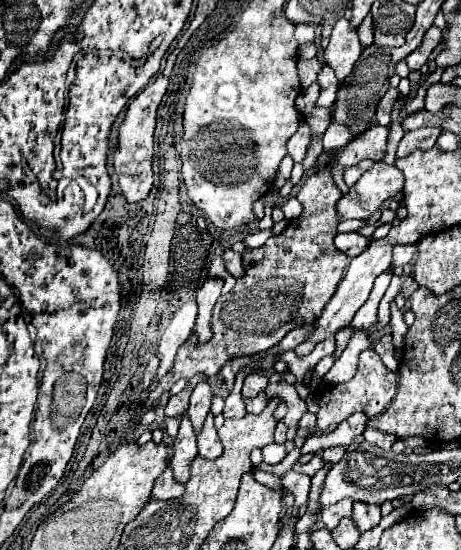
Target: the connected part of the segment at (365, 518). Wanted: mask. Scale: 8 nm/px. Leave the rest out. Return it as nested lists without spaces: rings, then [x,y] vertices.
[[[355,503],[355,507],[353,507],[353,521],[355,521],[359,533],[365,533],[365,531],[377,527],[379,521],[381,521],[379,505],[363,505],[363,503]]]

